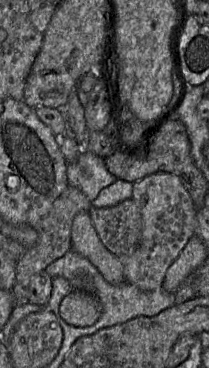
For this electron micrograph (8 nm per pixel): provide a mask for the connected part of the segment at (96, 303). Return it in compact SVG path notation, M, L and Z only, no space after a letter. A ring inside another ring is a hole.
M72 289L62 299L59 311L67 323L85 327L93 325L100 318L103 306L94 294Z

